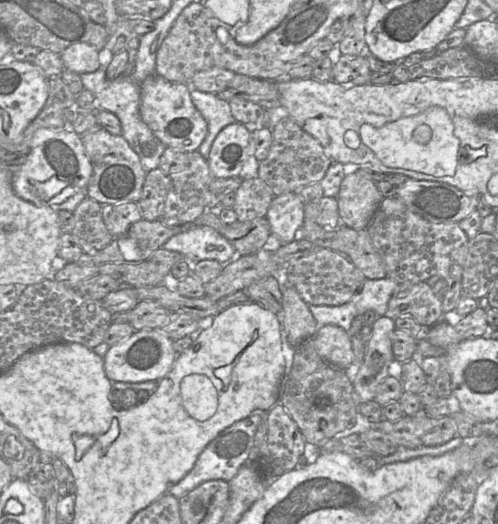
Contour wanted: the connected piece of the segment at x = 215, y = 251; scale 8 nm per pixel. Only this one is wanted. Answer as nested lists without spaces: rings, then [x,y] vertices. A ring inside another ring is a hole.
[[[210,226],[191,227],[172,236],[162,248],[182,253],[191,261],[229,260],[236,252],[235,247],[218,231]]]

